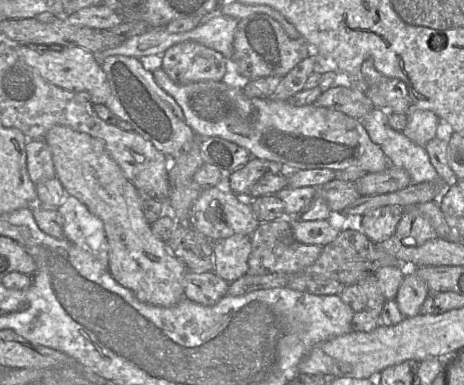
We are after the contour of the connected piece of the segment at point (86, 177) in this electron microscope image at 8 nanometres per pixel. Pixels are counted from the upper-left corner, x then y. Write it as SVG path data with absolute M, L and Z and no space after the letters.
M64 125L52 127L45 134L44 141L51 149L56 177L64 187L65 194L78 199L103 222L108 243L108 268L113 278L143 303L171 307L180 302L184 298L184 278L188 269L171 253L167 244L153 234L151 224L142 211L143 195L124 176L118 164L107 153L103 141Z

